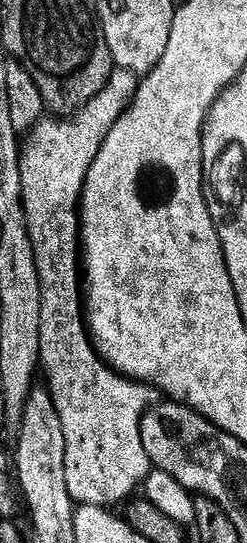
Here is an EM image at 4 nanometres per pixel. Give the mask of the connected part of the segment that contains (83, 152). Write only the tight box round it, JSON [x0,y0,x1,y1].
[19,69,161,508]

